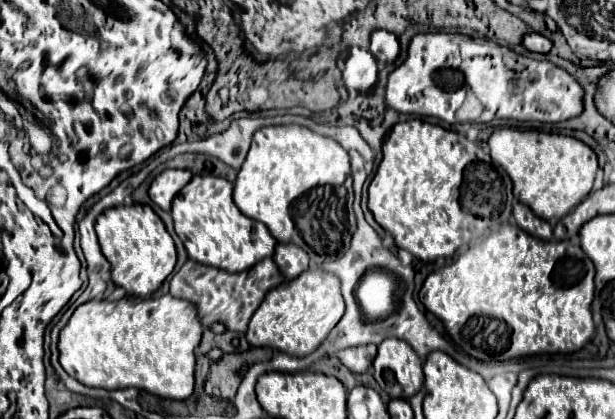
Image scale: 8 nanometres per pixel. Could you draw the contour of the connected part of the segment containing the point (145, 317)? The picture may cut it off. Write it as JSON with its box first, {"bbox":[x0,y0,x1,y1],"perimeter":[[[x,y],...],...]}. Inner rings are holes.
{"bbox":[59,296,203,400],"perimeter":[[[147,296],[147,298],[121,298],[121,300],[89,300],[75,308],[69,324],[61,330],[59,336],[59,362],[79,382],[85,386],[115,390],[119,386],[133,386],[147,390],[151,394],[185,400],[193,394],[193,372],[195,372],[195,348],[199,346],[203,328],[197,320],[195,306],[187,300],[165,296]]]}

